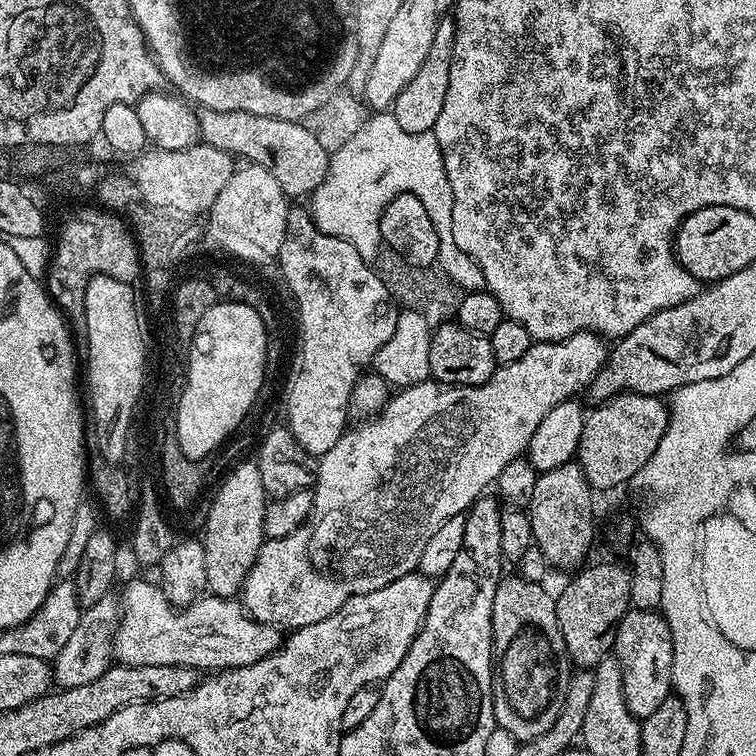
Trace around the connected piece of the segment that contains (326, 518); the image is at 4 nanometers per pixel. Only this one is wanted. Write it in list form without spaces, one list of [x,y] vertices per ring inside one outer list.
[[[579,332],[565,340],[546,340],[534,342],[518,362],[501,364],[497,367],[495,374],[486,382],[478,386],[454,386],[453,384],[438,384],[429,378],[423,380],[421,384],[415,384],[409,388],[401,388],[384,405],[382,411],[375,416],[365,419],[355,428],[349,427],[326,455],[319,457],[316,468],[316,483],[314,485],[314,503],[312,514],[308,517],[294,534],[286,534],[286,538],[277,540],[265,539],[260,548],[258,558],[250,570],[242,589],[242,607],[253,620],[263,624],[272,624],[281,630],[295,630],[305,628],[314,622],[322,622],[322,618],[330,618],[342,605],[352,596],[361,596],[374,590],[382,590],[390,582],[402,578],[406,574],[417,571],[422,558],[422,550],[426,550],[426,542],[430,542],[430,537],[438,531],[438,526],[455,516],[464,516],[471,508],[475,500],[481,499],[485,495],[487,488],[491,489],[495,485],[498,474],[502,474],[502,469],[510,462],[521,459],[528,451],[530,438],[538,430],[538,425],[542,423],[542,418],[558,406],[558,402],[573,399],[577,394],[589,387],[592,379],[598,374],[598,370],[607,361],[610,355],[609,345],[604,345],[605,341],[595,332]]]

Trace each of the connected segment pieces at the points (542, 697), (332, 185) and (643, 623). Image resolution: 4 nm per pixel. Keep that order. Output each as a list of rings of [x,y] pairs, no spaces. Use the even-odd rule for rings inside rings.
[[[520,574],[505,575],[494,594],[494,718],[497,728],[506,730],[517,742],[538,738],[558,722],[564,713],[566,690],[574,671],[555,613],[556,596],[544,588],[543,583],[525,580]]]
[[[391,111],[369,115],[350,142],[338,146],[328,157],[326,178],[310,197],[310,211],[316,227],[326,236],[342,238],[357,246],[378,236],[378,204],[393,196],[409,192],[426,206],[434,230],[438,230],[439,260],[461,260],[466,250],[454,242],[454,194],[446,178],[442,150],[432,132],[410,134],[398,126]]]
[[[632,608],[627,611],[616,627],[614,655],[620,663],[624,683],[624,697],[632,714],[643,718],[654,714],[666,698],[673,695],[672,663],[674,642],[670,638],[670,626],[659,611]]]

